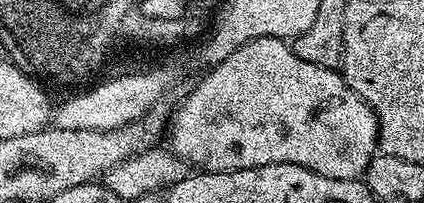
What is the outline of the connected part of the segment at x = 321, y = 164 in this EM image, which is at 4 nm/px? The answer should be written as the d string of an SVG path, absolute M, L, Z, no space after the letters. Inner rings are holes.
M260 37L240 45L232 57L209 68L197 80L194 92L182 108L177 108L168 131L168 147L194 169L202 171L239 171L273 163L300 165L333 179L365 176L378 151L378 118L346 80L333 67L300 61L285 39Z

